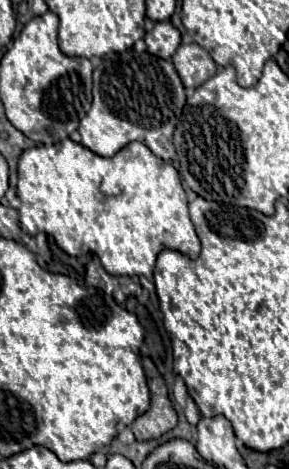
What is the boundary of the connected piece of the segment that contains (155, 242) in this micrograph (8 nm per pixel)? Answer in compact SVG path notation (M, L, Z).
M64 139L56 145L50 145L50 147L32 147L28 151L24 151L20 155L20 163L18 163L18 197L22 201L20 205L20 227L21 229L30 235L35 233L48 233L54 237L56 245L66 251L71 256L80 256L85 253L96 253L102 267L106 269L106 273L110 275L144 275L144 277L152 277L152 271L154 271L154 263L156 263L156 257L164 251L164 249L172 249L172 251L182 251L184 255L188 255L190 259L196 259L198 253L200 253L200 241L198 241L198 235L194 231L194 225L190 221L190 215L188 215L188 201L186 201L186 191L182 189L182 183L180 183L180 175L178 171L172 167L172 163L168 161L162 161L158 159L144 143L130 143L126 145L124 149L120 149L114 157L100 157L96 153L92 153L90 149L86 149L84 145L80 143L74 143L70 139Z

